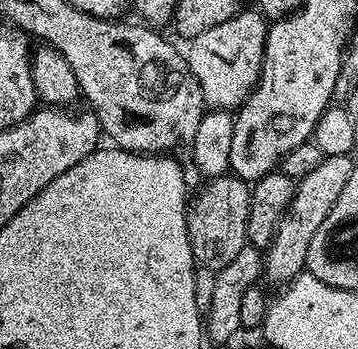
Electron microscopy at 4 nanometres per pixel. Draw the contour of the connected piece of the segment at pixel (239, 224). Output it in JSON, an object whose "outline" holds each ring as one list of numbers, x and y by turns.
{"outline":[[226,174,210,179,209,181,206,181,205,184,206,185,192,198,192,200,190,198,188,201,184,213,184,222,186,224,187,242,190,244,190,251,193,252,195,262,200,266,209,267,211,270,218,272,219,269,225,267,226,264,229,264,229,262,237,256,238,252,241,252,241,248,247,244,246,228,250,210,251,191,250,185,244,182,242,178,236,177,234,174]]}

